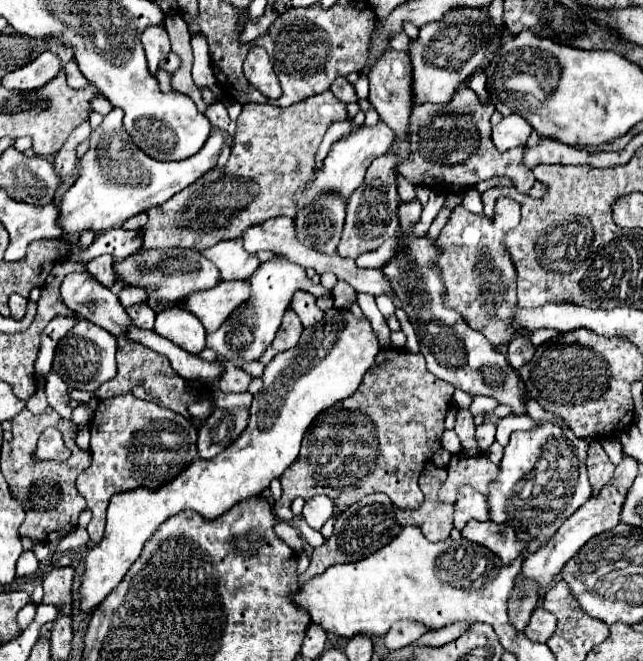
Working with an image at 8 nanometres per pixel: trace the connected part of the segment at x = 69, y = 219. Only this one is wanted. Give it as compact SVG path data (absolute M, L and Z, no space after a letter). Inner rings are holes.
M115 107L107 114L99 128L96 128L91 134L91 148L81 158L81 167L79 168L79 176L75 180L75 184L63 194L61 206L59 206L59 218L57 218L57 226L63 230L63 234L81 234L85 230L93 230L93 232L105 232L111 228L119 228L125 220L129 220L135 214L141 214L145 210L149 210L151 206L159 206L169 200L173 195L181 192L183 188L191 186L199 176L203 176L205 172L209 172L219 158L221 152L221 144L223 144L223 136L219 132L211 134L209 140L205 142L205 146L187 160L181 162L155 162L151 158L141 158L145 154L135 152L135 158L143 164L143 168L147 168L147 178L149 183L146 186L140 184L113 184L109 182L101 170L104 166L103 160L99 155L99 140L103 133L113 130L113 125L122 125L124 112L121 108ZM108 124L108 127L107 127ZM147 162L147 164L145 164Z

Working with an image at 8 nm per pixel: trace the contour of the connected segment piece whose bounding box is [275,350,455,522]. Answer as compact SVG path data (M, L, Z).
M381 350L379 358L385 360L365 372L357 392L343 402L337 402L337 406L321 412L313 420L313 426L309 426L305 432L297 462L293 462L293 466L289 466L289 470L285 470L285 474L279 478L283 486L283 496L275 502L275 514L279 520L289 522L293 518L291 502L297 496L305 500L317 494L329 496L337 508L337 514L373 492L385 492L399 508L417 508L423 502L417 478L423 466L441 448L441 437L445 430L443 418L451 406L455 388L439 378L433 378L433 374L429 374L425 368L425 358L421 354Z

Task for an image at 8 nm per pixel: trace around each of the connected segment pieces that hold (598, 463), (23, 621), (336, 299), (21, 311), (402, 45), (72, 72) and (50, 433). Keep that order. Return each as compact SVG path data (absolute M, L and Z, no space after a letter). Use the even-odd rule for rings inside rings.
M595 442L589 446L589 452L587 452L587 474L589 474L589 482L591 482L591 488L593 488L593 498L601 492L601 488L613 478L613 470L615 470L615 464L609 460L609 456L605 454L605 450Z
M29 602L27 606L21 608L21 612L19 612L19 616L17 616L17 622L19 622L21 630L25 630L25 626L29 626L29 622L31 622L33 616L35 616L35 610L37 610L37 604L33 604L33 602Z
M337 282L337 286L333 288L333 306L335 308L345 308L345 310L349 310L351 308L351 304L355 302L355 298L357 298L357 292L347 284L347 282Z
M11 294L9 298L9 308L11 308L11 318L21 320L25 316L25 308L27 308L27 300L21 298L19 294Z
M403 32L393 34L393 36L389 38L389 48L391 48L391 50L403 50L403 52L407 52L407 48L409 48L409 38L407 38Z
M69 62L65 64L65 76L67 76L67 86L69 88L85 88L89 82L85 80L85 76L77 70L77 64L75 62Z
M45 428L45 432L39 436L35 458L64 462L69 456L70 451L63 441L61 432L57 432L55 428Z

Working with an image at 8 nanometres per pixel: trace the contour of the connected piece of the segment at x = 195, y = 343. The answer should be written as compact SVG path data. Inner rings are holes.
M179 306L159 312L153 330L189 354L199 354L205 348L205 328L199 318Z

